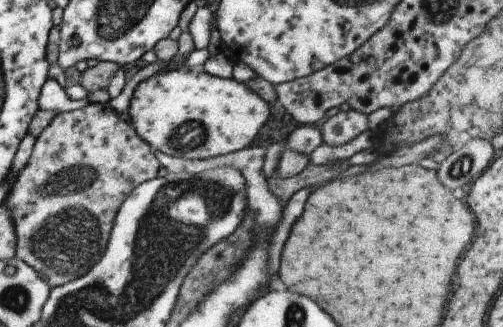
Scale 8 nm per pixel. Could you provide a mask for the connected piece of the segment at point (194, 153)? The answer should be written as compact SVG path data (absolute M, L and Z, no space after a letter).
M179 68L141 81L133 91L127 113L130 127L152 151L199 161L247 147L267 119L265 103L247 85L204 72L183 73Z

